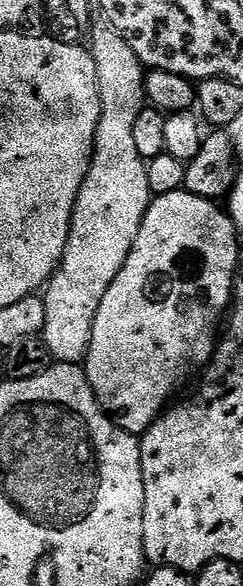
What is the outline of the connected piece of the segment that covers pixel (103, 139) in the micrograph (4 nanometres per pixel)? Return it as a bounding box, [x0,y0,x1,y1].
[40,16,152,365]

